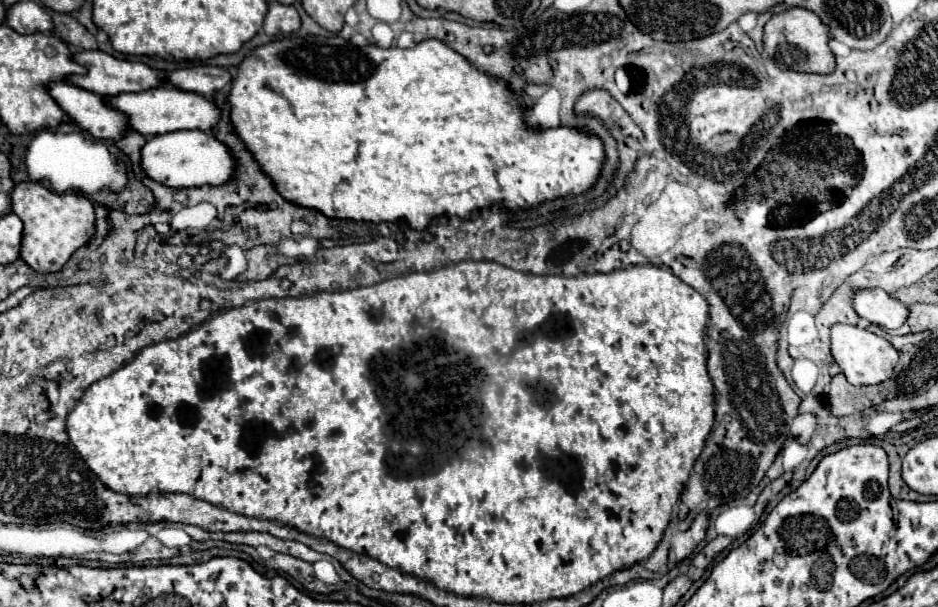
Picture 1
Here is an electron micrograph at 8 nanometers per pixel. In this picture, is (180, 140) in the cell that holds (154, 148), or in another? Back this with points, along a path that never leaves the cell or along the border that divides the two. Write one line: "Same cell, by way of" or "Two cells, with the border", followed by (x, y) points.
Same cell, by way of (155, 147)

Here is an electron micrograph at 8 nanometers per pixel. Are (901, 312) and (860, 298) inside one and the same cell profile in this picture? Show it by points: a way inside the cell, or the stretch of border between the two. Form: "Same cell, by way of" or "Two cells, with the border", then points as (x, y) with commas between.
Same cell, by way of (881, 311)

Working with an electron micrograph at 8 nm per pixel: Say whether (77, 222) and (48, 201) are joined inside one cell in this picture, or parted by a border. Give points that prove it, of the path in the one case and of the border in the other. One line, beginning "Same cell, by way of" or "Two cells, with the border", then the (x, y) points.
Same cell, by way of (64, 228)

